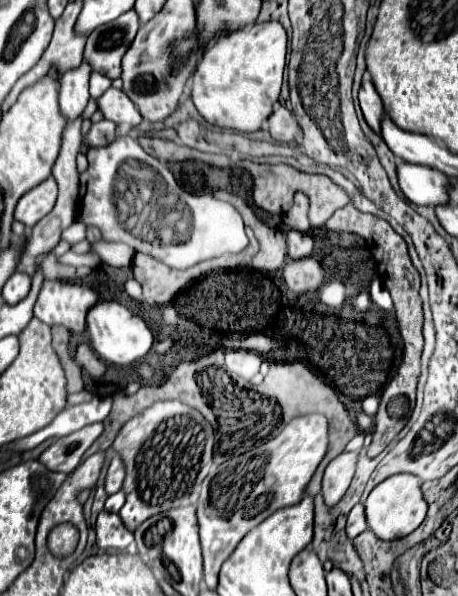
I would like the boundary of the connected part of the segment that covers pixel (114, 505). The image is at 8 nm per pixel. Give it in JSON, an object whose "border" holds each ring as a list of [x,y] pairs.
{"border":[[[117,491],[115,495],[109,495],[107,501],[105,501],[105,511],[109,513],[119,513],[119,509],[123,507],[125,503],[125,493],[123,491]]]}

